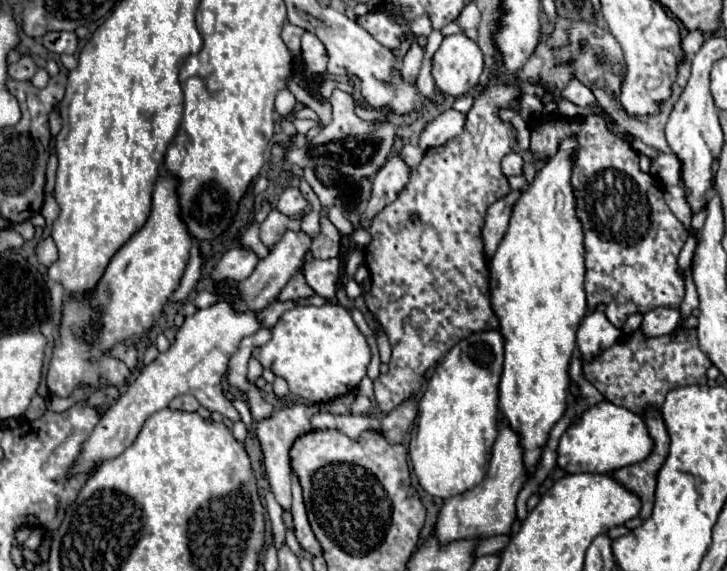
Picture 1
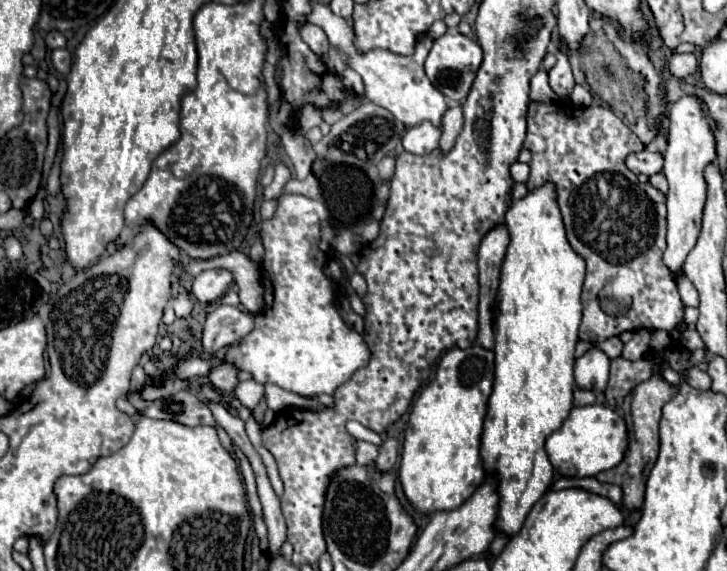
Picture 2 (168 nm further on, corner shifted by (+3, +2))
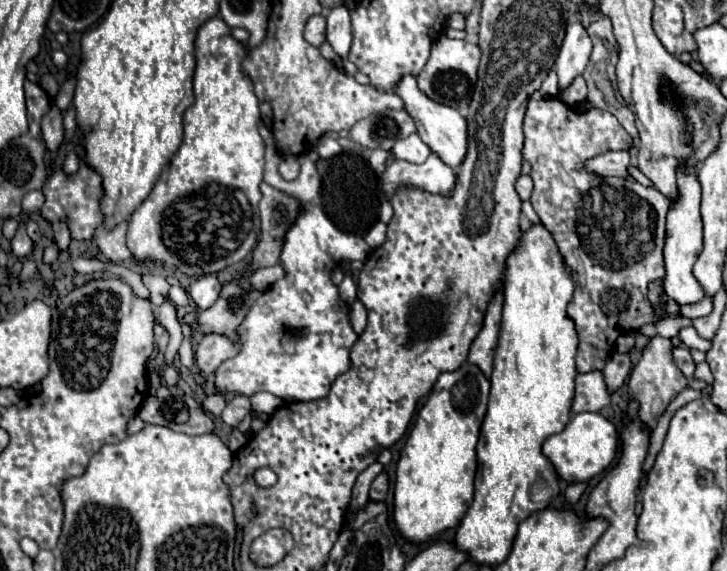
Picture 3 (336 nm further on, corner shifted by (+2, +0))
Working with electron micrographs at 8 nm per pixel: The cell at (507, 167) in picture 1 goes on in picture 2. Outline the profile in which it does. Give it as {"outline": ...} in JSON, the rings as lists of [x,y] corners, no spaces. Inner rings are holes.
{"outline":[[[516,162],[516,164],[512,164],[510,172],[512,172],[514,182],[526,182],[526,180],[528,180],[528,174],[530,174],[530,168],[528,168],[528,164]]]}

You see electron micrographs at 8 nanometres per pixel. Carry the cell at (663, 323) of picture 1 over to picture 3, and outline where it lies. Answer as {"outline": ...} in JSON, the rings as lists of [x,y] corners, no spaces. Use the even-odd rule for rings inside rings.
{"outline":[[[613,352],[607,358],[607,364],[603,368],[603,376],[605,376],[605,384],[609,388],[609,392],[615,392],[629,376],[633,364],[629,354],[621,354],[621,352]]]}

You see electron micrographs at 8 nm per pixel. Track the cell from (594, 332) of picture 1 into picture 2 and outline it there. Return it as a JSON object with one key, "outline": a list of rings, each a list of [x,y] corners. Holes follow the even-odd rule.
{"outline":[[[588,350],[582,358],[576,360],[574,366],[576,388],[590,390],[594,394],[604,394],[608,384],[608,366],[610,358],[602,350]]]}

